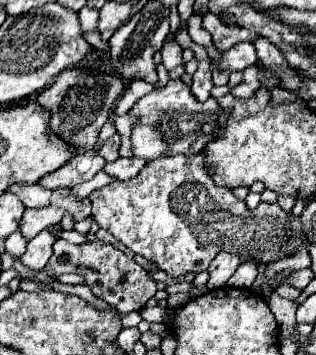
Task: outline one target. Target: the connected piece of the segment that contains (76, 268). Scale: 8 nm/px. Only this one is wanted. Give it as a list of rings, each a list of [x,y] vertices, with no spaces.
[[[59,239],[53,245],[53,255],[47,265],[51,267],[51,271],[55,275],[61,275],[61,273],[81,275],[85,279],[85,285],[89,285],[89,289],[93,291],[95,297],[113,305],[123,315],[131,313],[131,311],[141,311],[157,291],[155,281],[147,275],[147,271],[139,263],[129,259],[123,251],[115,249],[113,245],[101,243],[101,241],[73,245],[73,243]]]

